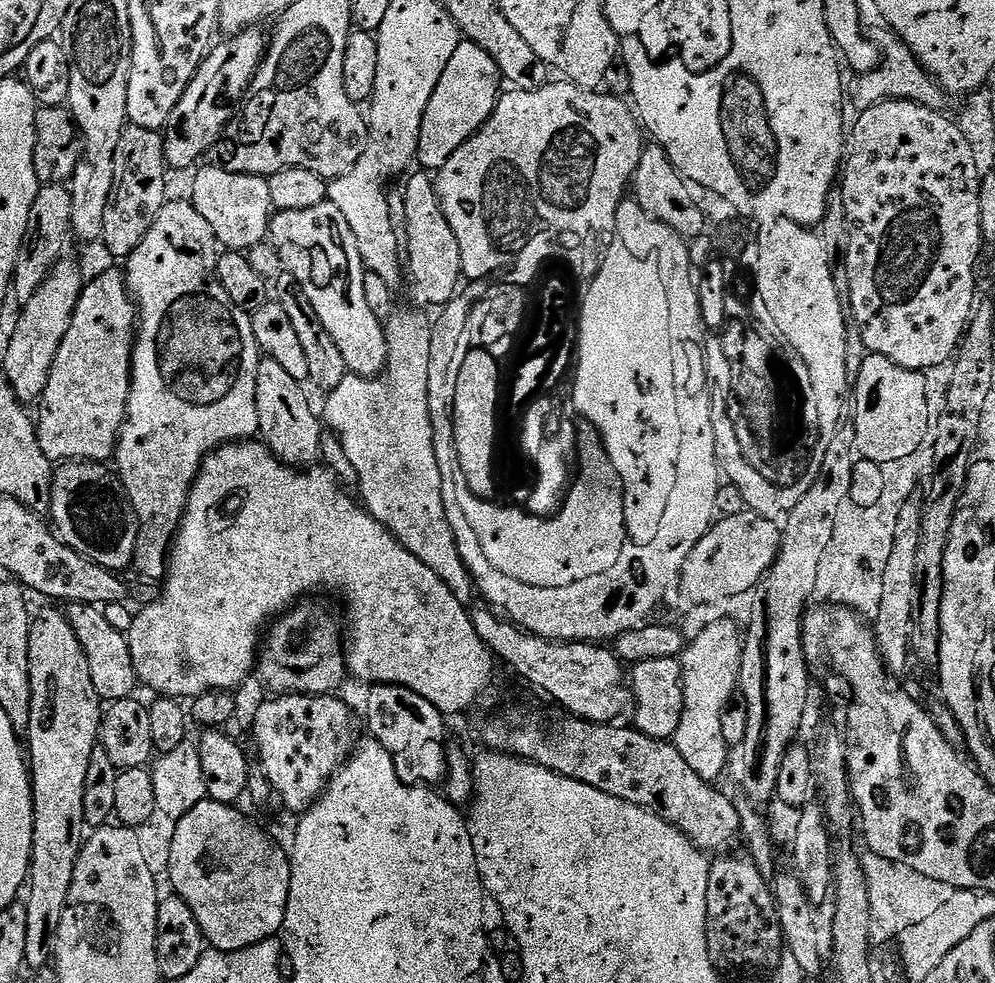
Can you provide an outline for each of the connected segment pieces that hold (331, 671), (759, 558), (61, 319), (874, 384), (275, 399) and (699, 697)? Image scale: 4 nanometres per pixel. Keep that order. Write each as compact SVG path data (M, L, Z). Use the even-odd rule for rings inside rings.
M320 598L301 599L271 621L254 669L255 679L260 679L261 686L272 691L269 693L276 696L326 696L335 693L346 677L346 636L342 631L341 613L340 616L336 613L330 601L316 599Z
M751 510L717 519L684 561L678 581L681 598L688 604L716 606L731 596L752 592L780 553L782 532L776 524L775 519Z
M61 258L54 266L54 270L50 270L46 282L38 286L38 290L31 298L23 301L18 324L7 337L8 349L4 352L2 371L6 374L14 394L22 402L39 401L46 390L46 382L50 378L50 366L54 366L58 346L62 346L62 338L66 338L70 318L78 306L78 298L86 283L83 270L68 259Z
M868 354L854 381L854 401L860 405L860 448L875 460L895 460L914 452L930 432L934 410L928 405L928 380L923 371L898 366L890 358Z
M264 358L261 359L260 365L258 366L258 386L256 387L256 401L258 402L258 422L260 423L260 430L258 433L259 439L263 441L263 443L268 445L268 449L272 452L273 456L276 456L282 463L290 464L293 466L312 466L317 463L316 460L320 456L320 424L322 428L322 420L319 415L316 416L312 413L312 404L308 401L308 396L304 393L305 385L301 383L299 380L295 380L286 369L283 368L281 364L278 362L274 362L273 360Z
M716 618L713 624L706 625L693 640L691 637L687 641L679 657L684 679L684 709L674 743L678 754L686 758L690 770L694 770L698 778L709 782L716 782L728 764L730 747L722 738L721 717L722 710L726 710L738 692L741 651L742 632L736 621Z

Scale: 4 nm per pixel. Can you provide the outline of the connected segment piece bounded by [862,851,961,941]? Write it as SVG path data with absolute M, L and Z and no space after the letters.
M865 851L862 856L864 881L868 887L871 923L880 927L884 936L891 936L893 941L902 938L909 927L919 926L923 921L930 920L937 912L949 906L954 895L960 892L958 886L950 886L950 882L938 882L934 878L926 878L918 870L904 866L893 860L882 858L874 852Z

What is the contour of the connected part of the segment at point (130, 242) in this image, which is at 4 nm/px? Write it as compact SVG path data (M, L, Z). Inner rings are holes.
M129 123L124 129L122 138L118 138L118 150L114 154L114 186L110 190L110 198L106 202L106 214L102 217L102 234L100 240L104 248L112 256L127 258L146 238L150 226L164 209L168 196L168 175L170 169L168 160L164 157L164 138L155 128L143 128L137 124Z

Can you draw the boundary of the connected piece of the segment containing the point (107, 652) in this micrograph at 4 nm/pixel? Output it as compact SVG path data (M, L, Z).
M71 604L67 607L66 615L87 656L95 692L106 702L129 697L134 692L132 690L137 688L138 681L127 635L110 625L103 611L97 605Z

